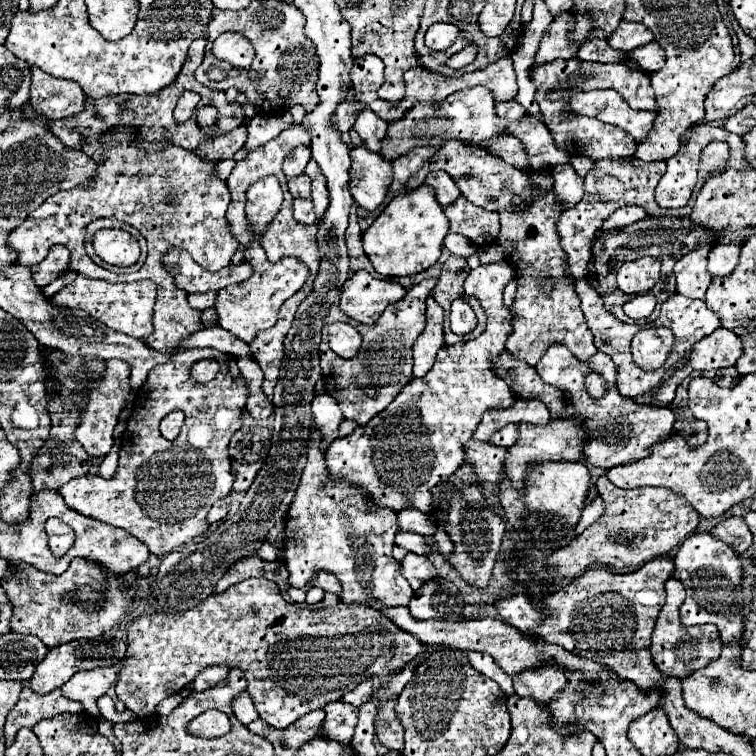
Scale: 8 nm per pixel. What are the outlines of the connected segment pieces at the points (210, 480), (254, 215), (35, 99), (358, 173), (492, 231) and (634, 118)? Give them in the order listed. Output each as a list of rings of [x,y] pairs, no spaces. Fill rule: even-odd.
[[[195,348],[195,350],[183,350],[175,354],[173,360],[167,364],[159,364],[149,372],[149,378],[145,384],[137,390],[137,398],[133,402],[133,414],[127,420],[127,430],[121,436],[119,444],[119,468],[117,474],[111,480],[103,480],[101,476],[81,476],[67,482],[59,492],[65,498],[65,504],[73,510],[77,510],[83,516],[97,518],[101,522],[107,522],[111,526],[123,528],[137,540],[141,540],[151,554],[169,554],[175,546],[189,542],[193,536],[207,530],[207,512],[209,508],[221,500],[227,498],[233,490],[233,474],[231,474],[231,460],[229,460],[229,440],[231,436],[243,426],[245,418],[245,404],[249,396],[247,380],[243,374],[233,376],[229,372],[231,356],[215,350],[215,348]],[[201,358],[215,358],[221,368],[219,374],[207,382],[207,384],[195,384],[189,380],[189,368]],[[171,410],[183,410],[187,414],[181,434],[169,442],[169,448],[165,448],[165,438],[159,434],[159,422],[163,414]]]
[[[265,178],[255,182],[247,190],[247,216],[251,222],[253,234],[263,234],[271,218],[277,214],[283,202],[283,190],[277,178]]]
[[[31,66],[31,98],[29,106],[35,114],[45,116],[47,120],[67,118],[83,110],[85,94],[77,82],[53,78],[41,68]]]
[[[365,146],[351,148],[349,192],[363,210],[375,210],[387,196],[393,170],[387,160]]]
[[[459,196],[447,206],[445,216],[449,218],[449,232],[467,236],[479,248],[495,240],[499,234],[499,214],[471,204],[465,196]]]
[[[629,110],[631,112],[631,120],[627,122],[629,126],[625,126],[625,130],[633,136],[635,142],[645,142],[645,138],[649,136],[651,128],[653,128],[653,122],[657,118],[657,112],[649,112],[649,110]]]

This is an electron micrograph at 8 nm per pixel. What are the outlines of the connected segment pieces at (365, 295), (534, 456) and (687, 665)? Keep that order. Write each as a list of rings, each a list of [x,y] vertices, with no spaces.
[[[365,270],[355,272],[341,292],[339,308],[363,324],[375,324],[387,304],[405,296],[405,288],[389,278],[375,278]]]
[[[553,420],[547,426],[521,426],[517,442],[509,448],[507,454],[507,478],[511,480],[515,490],[525,488],[525,476],[531,466],[539,466],[545,462],[575,462],[581,458],[583,442],[587,440],[587,434],[583,434],[583,428],[571,420]]]
[[[669,578],[665,582],[665,592],[667,592],[667,600],[655,620],[655,630],[651,636],[651,654],[663,674],[683,680],[693,672],[705,668],[715,658],[719,658],[723,642],[719,638],[719,630],[715,624],[701,624],[701,626],[689,626],[689,628],[679,624],[679,606],[685,600],[685,588],[679,580]]]

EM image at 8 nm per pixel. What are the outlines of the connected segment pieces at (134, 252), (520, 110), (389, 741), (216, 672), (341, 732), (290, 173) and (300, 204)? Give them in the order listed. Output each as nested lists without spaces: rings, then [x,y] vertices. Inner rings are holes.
[[[99,230],[93,238],[93,248],[103,262],[113,266],[131,266],[139,258],[137,240],[125,230]]]
[[[515,100],[497,102],[497,104],[495,104],[495,110],[497,110],[497,114],[499,114],[501,118],[507,118],[507,120],[521,120],[521,118],[527,114],[527,110],[525,110],[519,102],[515,102]]]
[[[385,702],[379,708],[379,714],[375,716],[375,730],[383,746],[393,750],[403,750],[403,726],[395,718],[393,702]]]
[[[209,666],[201,671],[193,681],[193,691],[201,692],[219,682],[223,682],[229,673],[227,666]]]
[[[329,702],[325,708],[327,712],[325,720],[323,720],[323,736],[327,738],[339,738],[339,742],[347,742],[351,740],[351,734],[355,732],[355,722],[357,722],[357,708],[355,706],[347,706],[345,702]]]
[[[307,146],[295,148],[295,150],[285,158],[285,162],[283,162],[285,178],[287,178],[287,180],[293,180],[293,178],[301,176],[303,170],[305,170],[305,166],[307,166],[307,162],[309,162],[309,158],[311,158],[311,150],[309,150]]]
[[[295,200],[293,202],[293,216],[299,224],[315,224],[317,218],[315,218],[315,212],[313,212],[313,206],[311,206],[311,200]]]

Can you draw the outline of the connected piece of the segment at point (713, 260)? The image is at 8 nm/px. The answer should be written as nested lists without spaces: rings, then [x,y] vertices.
[[[715,244],[709,252],[709,274],[729,276],[739,260],[741,244]]]

